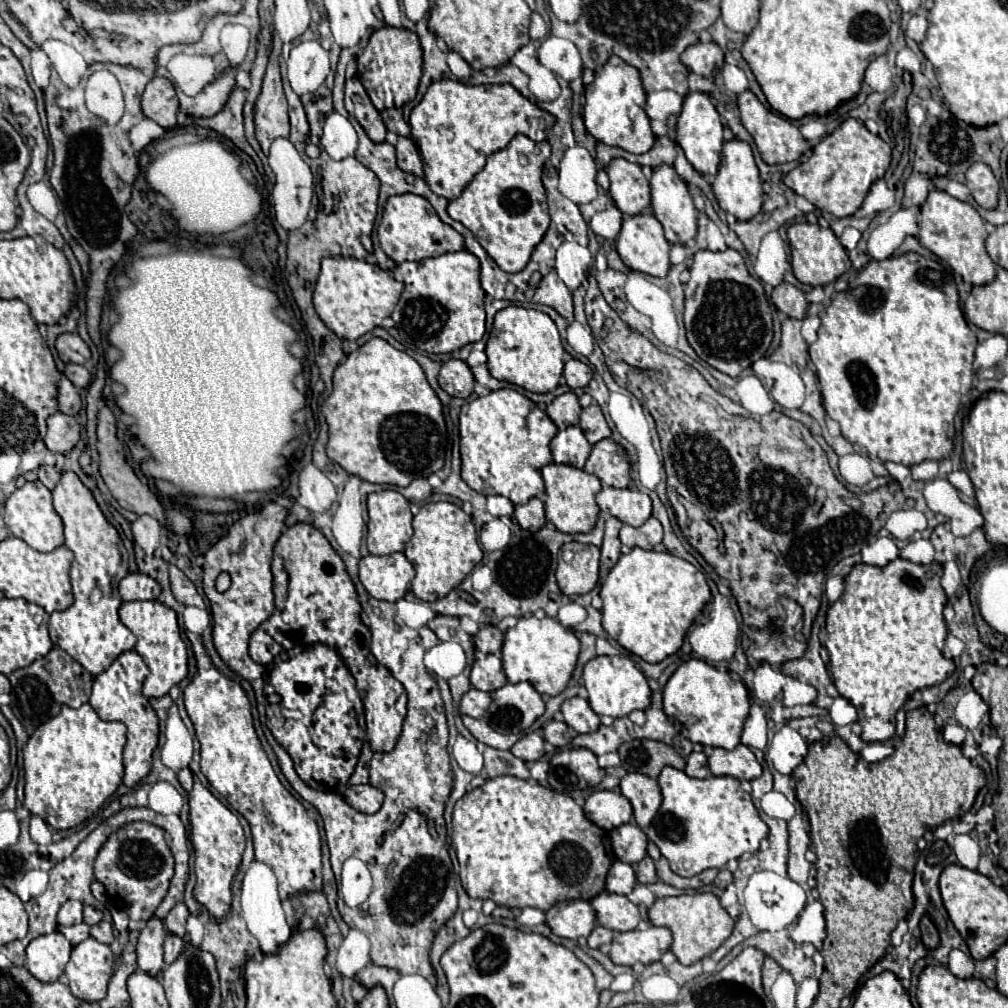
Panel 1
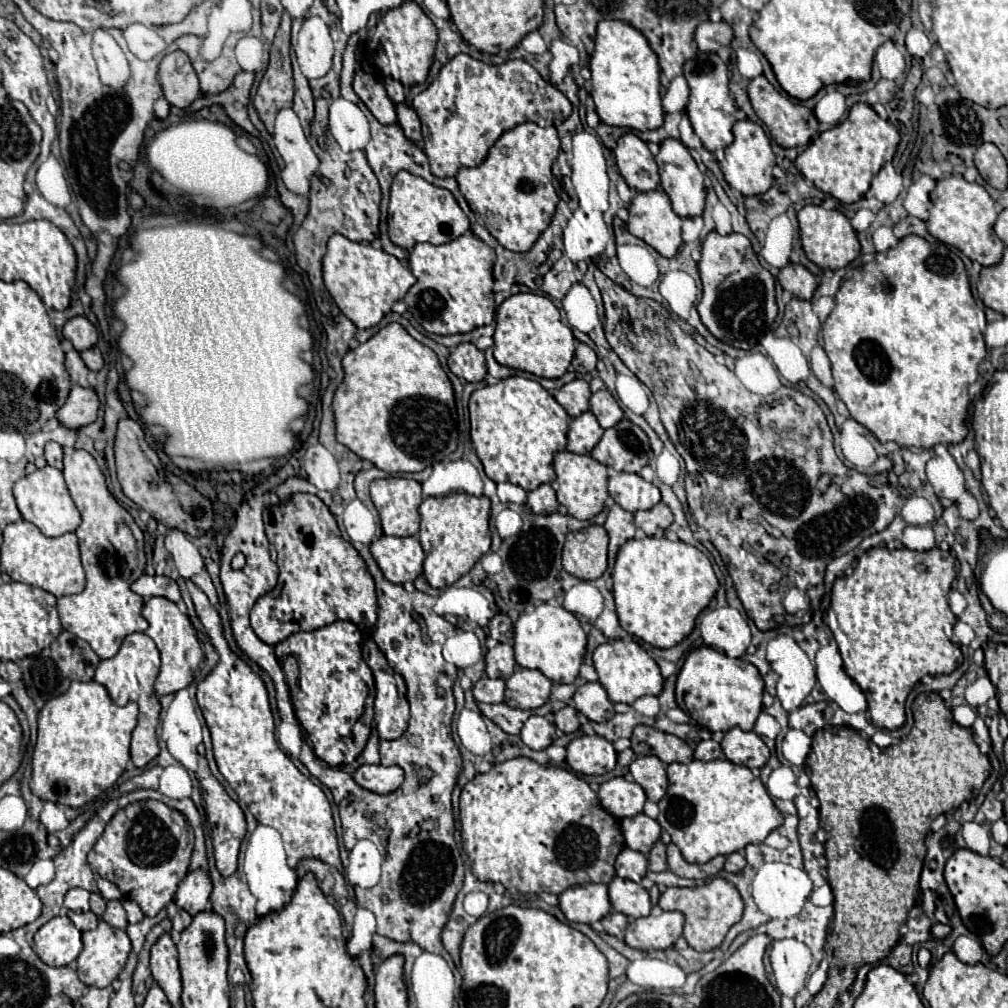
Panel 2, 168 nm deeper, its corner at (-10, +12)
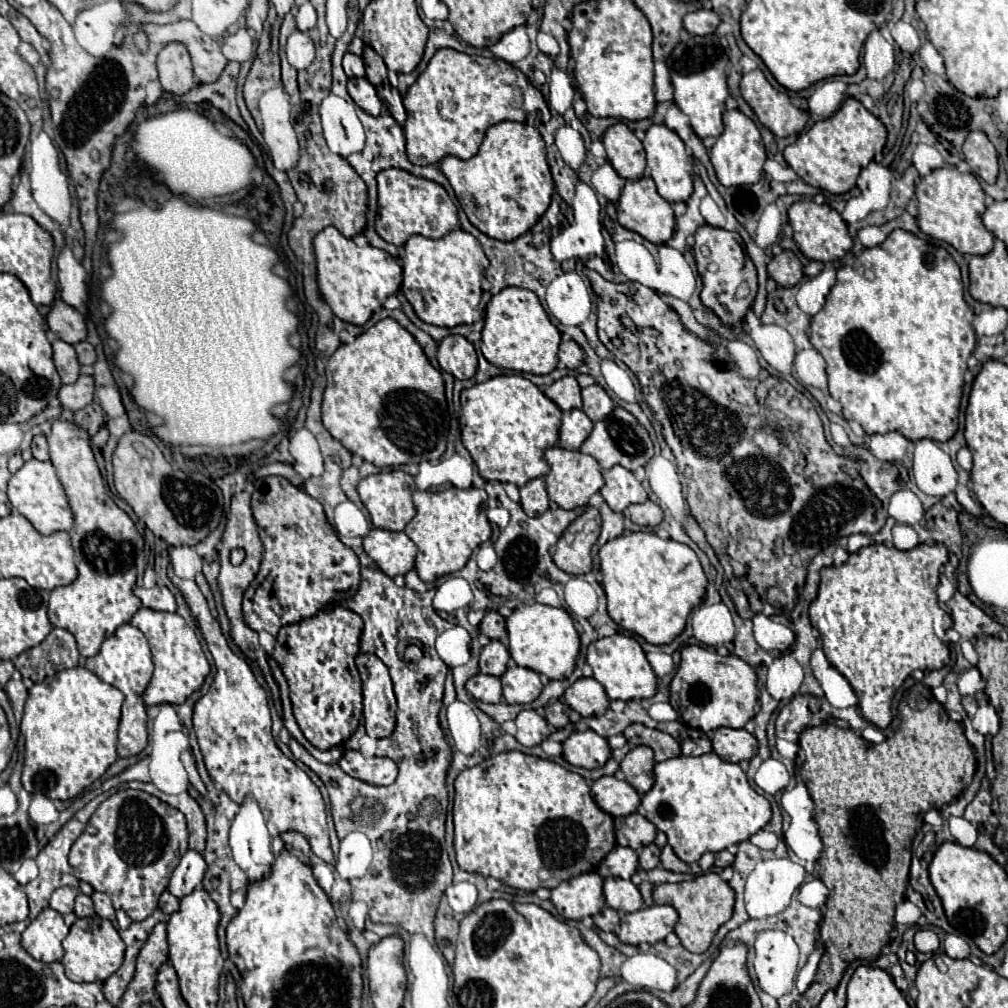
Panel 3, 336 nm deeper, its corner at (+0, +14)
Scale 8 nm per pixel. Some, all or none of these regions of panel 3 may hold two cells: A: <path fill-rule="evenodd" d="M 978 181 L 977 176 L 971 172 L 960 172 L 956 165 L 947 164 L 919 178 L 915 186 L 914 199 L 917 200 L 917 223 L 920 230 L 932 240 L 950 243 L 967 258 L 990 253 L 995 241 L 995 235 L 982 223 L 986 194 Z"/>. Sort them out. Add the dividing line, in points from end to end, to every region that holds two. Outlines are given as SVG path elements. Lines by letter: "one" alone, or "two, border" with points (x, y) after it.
A: one

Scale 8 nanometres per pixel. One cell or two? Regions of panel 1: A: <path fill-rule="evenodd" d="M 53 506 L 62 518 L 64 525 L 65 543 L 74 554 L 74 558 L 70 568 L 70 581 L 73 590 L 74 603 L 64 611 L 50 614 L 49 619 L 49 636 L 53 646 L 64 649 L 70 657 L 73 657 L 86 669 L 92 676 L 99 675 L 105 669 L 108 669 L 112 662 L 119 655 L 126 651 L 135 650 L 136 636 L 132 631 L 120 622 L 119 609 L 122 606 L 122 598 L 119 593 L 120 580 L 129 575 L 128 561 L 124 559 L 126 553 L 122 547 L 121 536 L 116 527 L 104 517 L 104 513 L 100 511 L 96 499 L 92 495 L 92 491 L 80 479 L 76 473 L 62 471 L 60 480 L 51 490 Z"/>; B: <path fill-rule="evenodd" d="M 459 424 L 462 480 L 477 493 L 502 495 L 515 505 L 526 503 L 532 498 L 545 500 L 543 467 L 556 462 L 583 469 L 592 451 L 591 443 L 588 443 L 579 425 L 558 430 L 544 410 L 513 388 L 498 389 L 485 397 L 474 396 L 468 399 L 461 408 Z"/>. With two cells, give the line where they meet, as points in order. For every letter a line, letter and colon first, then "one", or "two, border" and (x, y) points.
A: one
B: two, border (558, 430), (549, 442), (553, 461)

